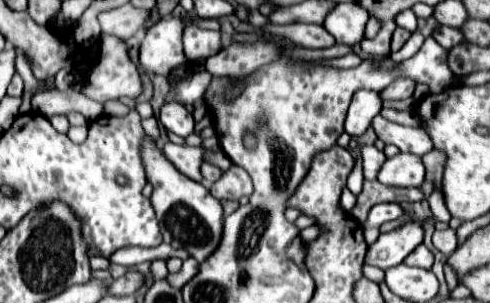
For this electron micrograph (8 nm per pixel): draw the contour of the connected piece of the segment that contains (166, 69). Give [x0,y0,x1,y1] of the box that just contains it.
[139,17,187,77]

